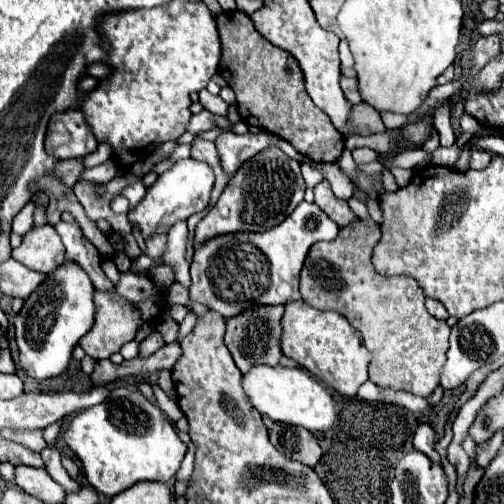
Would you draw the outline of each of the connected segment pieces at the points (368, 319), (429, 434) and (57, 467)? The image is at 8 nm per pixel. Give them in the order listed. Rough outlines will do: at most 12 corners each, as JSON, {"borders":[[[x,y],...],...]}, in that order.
{"borders":[[[373,219],[315,243],[301,295],[339,311],[369,379],[431,395],[449,325],[413,277],[385,277]],[[431,425],[417,427],[413,447],[441,465]],[[45,447],[41,457],[51,477],[67,491],[82,485],[72,479],[61,465],[61,453]]]}

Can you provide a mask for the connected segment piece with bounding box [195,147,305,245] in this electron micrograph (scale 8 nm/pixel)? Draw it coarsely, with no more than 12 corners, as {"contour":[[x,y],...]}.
{"contour":[[271,147],[231,177],[195,245],[267,231],[303,201],[299,161]]}

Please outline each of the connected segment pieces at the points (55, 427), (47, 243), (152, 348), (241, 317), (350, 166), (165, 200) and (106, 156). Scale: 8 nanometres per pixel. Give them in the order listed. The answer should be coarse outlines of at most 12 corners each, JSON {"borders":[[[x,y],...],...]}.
{"borders":[[[63,419],[49,425],[43,432],[48,445],[62,432]],[[51,225],[31,229],[15,261],[45,275],[63,265],[65,249]],[[154,330],[140,343],[140,357],[148,357],[165,345]],[[285,305],[227,319],[225,345],[245,375],[277,365]],[[344,149],[340,168],[353,181],[356,163],[352,150]],[[179,159],[129,213],[145,239],[209,205],[213,169]],[[99,143],[97,151],[83,157],[85,167],[113,159],[113,147]]]}

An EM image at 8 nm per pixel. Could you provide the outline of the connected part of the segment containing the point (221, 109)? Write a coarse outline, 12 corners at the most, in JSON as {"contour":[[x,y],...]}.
{"contour":[[207,89],[199,91],[199,103],[215,113],[227,115],[227,103]]}

